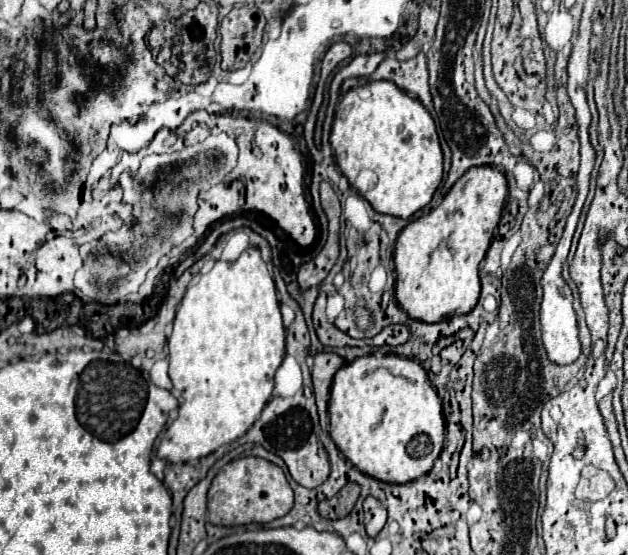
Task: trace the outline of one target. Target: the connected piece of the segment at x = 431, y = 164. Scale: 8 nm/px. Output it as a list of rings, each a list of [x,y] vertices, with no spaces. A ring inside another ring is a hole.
[[[370,81],[366,85],[358,85],[340,99],[330,131],[330,145],[336,165],[348,177],[351,188],[364,197],[378,213],[408,219],[430,203],[436,187],[442,181],[442,149],[434,119],[418,99],[410,99],[404,91],[388,81]],[[363,170],[372,171],[376,175],[376,183],[361,194],[354,183]]]

